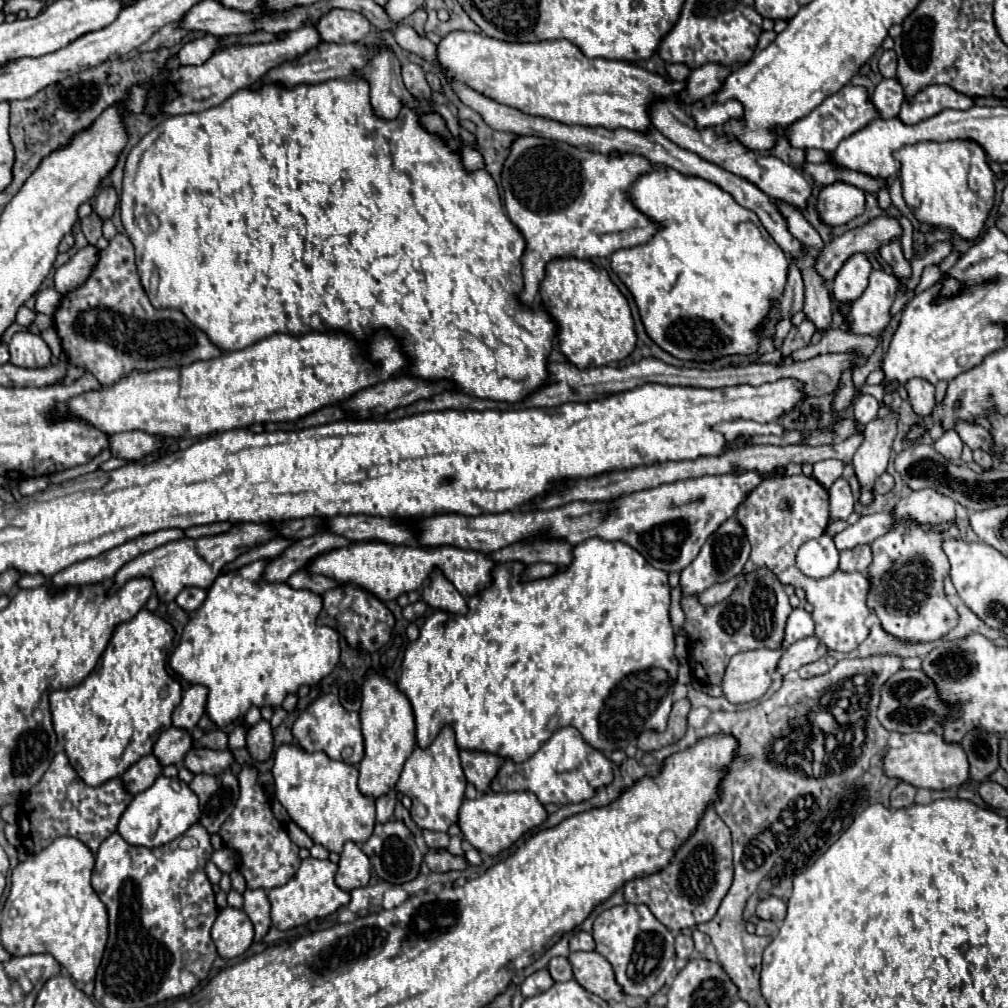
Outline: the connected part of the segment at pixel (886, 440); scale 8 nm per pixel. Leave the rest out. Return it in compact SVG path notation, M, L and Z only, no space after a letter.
M880 407L878 419L864 427L864 443L854 455L854 475L860 485L860 505L874 501L874 483L886 471L896 437L896 413L890 407Z

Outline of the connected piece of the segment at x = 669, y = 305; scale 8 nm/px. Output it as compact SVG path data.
M656 167L630 187L630 199L652 221L660 223L656 235L638 247L612 255L612 271L632 293L648 337L666 353L682 361L710 363L730 355L758 351L758 323L766 319L770 303L778 303L786 287L788 257L770 239L758 215L744 209L734 197L706 179L682 175L672 167Z

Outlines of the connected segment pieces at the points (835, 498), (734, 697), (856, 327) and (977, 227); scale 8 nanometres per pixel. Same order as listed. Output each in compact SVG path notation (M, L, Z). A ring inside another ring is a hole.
M840 477L832 483L830 491L830 517L832 519L846 519L854 511L854 497L846 477Z
M756 649L736 653L722 677L722 693L730 703L748 703L760 699L770 683L772 673L782 657L782 649Z
M882 269L870 273L870 283L860 299L850 305L848 333L880 337L890 323L890 307L898 291L898 279Z
M958 139L958 141L946 141L946 143L926 141L926 143L902 147L896 153L896 159L900 161L904 201L912 209L916 219L930 225L948 227L950 231L958 233L964 239L976 239L980 235L994 201L994 175L990 165L986 163L986 151L982 151L978 143L974 143L972 139Z

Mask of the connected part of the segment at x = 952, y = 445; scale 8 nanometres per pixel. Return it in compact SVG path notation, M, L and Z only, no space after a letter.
M946 431L936 443L934 443L934 449L938 453L942 453L946 459L950 461L958 461L960 455L962 455L962 439L958 437L956 431Z

